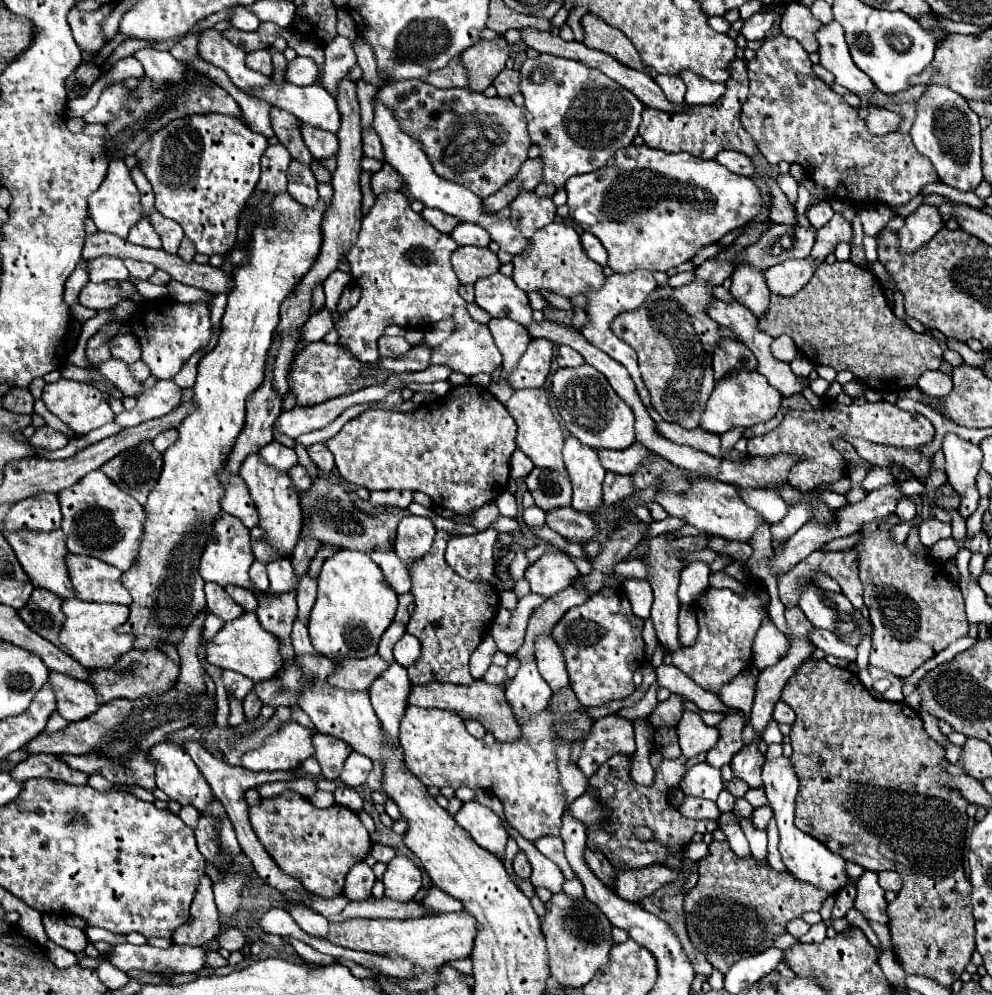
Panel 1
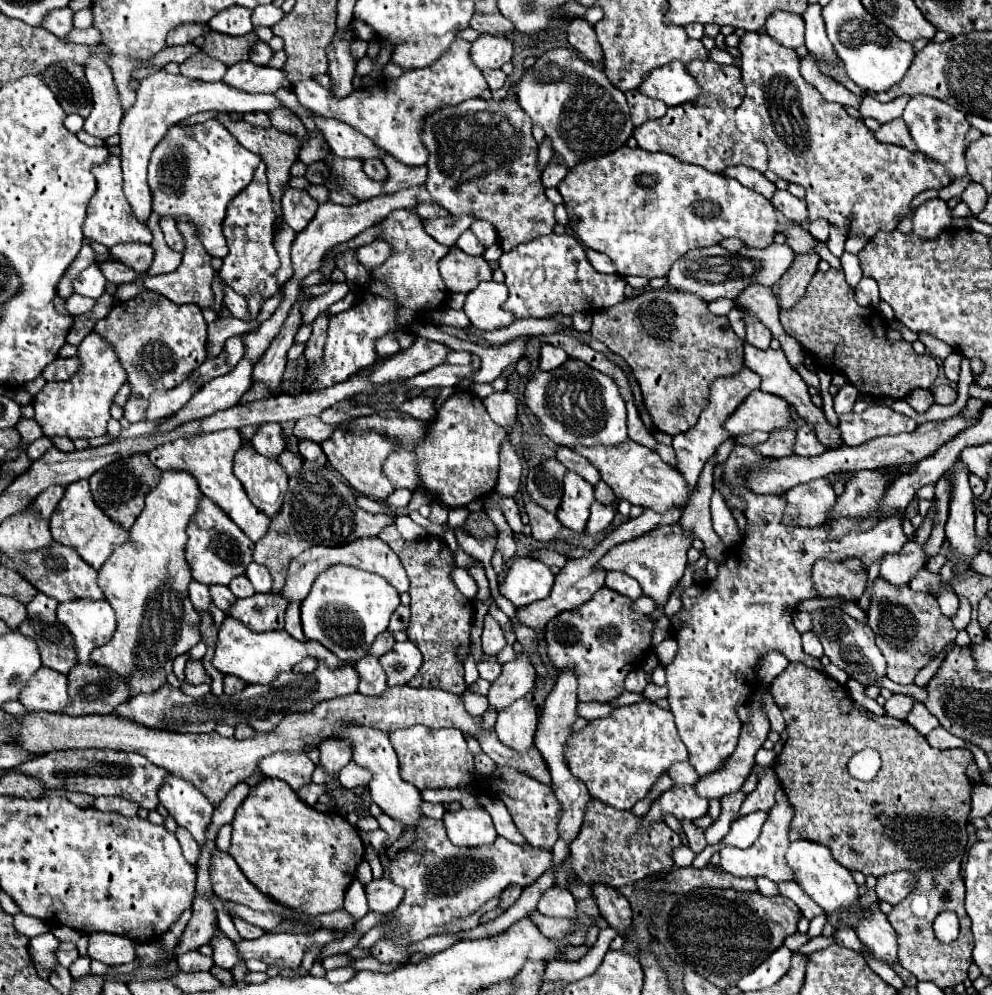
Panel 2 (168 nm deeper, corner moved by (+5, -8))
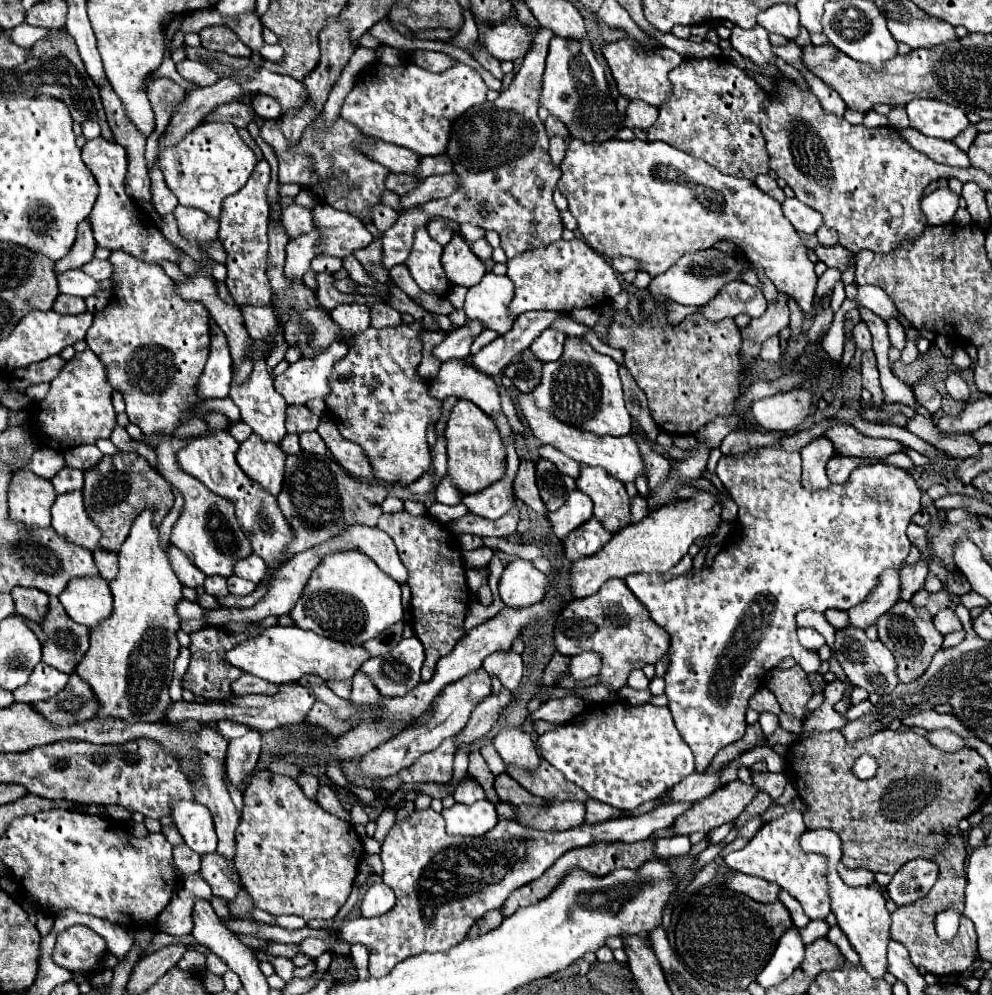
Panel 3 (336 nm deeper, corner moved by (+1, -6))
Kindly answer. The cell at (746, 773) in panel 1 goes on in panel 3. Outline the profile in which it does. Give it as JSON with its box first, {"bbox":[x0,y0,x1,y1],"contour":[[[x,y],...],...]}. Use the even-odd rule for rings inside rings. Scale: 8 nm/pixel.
{"bbox":[660,771,720,803],"contour":[[[720,771],[714,773],[692,773],[686,779],[682,779],[682,783],[678,783],[678,787],[672,787],[672,791],[668,791],[666,797],[662,797],[660,803],[690,803],[690,801],[698,801],[706,795],[710,795],[712,791],[716,791],[720,787],[718,783]]]}

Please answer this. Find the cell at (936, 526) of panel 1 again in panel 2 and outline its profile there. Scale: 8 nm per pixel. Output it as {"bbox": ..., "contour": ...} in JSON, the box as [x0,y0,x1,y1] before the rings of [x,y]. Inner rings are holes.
{"bbox":[880,541,926,585],"contour":[[[908,541],[898,553],[886,555],[880,567],[880,577],[892,585],[906,585],[914,573],[926,565],[924,543]]]}

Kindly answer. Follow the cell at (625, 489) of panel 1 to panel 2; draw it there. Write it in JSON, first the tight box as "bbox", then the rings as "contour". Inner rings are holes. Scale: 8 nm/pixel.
{"bbox":[586,501,616,533],"contour":[[[594,501],[592,503],[592,513],[590,513],[590,519],[588,519],[588,525],[586,525],[586,531],[588,533],[600,533],[602,529],[606,529],[610,525],[614,515],[616,515],[616,507],[602,505],[600,501]]]}

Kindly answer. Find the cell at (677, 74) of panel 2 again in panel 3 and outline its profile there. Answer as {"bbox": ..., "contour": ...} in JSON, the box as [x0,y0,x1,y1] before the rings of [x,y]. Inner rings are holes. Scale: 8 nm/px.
{"bbox":[602,39,684,107],"contour":[[[618,39],[614,43],[604,45],[602,55],[612,71],[612,77],[616,81],[620,95],[630,101],[640,99],[644,103],[652,103],[654,107],[658,107],[658,103],[662,103],[670,95],[672,87],[668,81],[668,73],[684,61],[682,55],[678,55],[676,51],[666,49],[666,47],[660,47],[658,51],[650,51],[650,55],[642,55],[642,51],[638,51],[638,47],[634,47],[634,43],[630,43],[630,39]]]}

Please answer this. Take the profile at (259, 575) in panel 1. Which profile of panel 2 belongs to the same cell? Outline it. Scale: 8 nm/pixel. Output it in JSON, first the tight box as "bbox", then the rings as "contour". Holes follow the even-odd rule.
{"bbox":[228,575,256,597],"contour":[[[246,575],[234,577],[234,581],[230,581],[228,587],[232,589],[232,593],[234,593],[236,597],[250,597],[250,595],[256,593],[254,587],[252,587],[252,583],[250,583],[250,579],[248,579]]]}

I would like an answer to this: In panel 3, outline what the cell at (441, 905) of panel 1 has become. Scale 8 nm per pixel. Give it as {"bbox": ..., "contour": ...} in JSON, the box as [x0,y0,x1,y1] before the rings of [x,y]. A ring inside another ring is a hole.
{"bbox":[350,943,370,979],"contour":[[[356,943],[356,945],[352,945],[350,955],[354,957],[354,965],[356,965],[358,977],[362,977],[362,979],[370,977],[370,973],[368,971],[368,949],[366,949],[364,945]]]}

